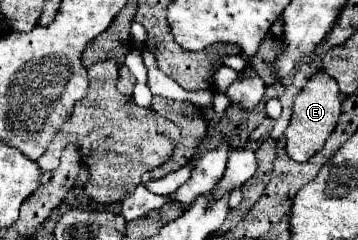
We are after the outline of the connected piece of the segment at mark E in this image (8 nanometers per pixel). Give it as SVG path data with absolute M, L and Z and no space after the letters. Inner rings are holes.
M325 71L315 73L307 81L307 85L301 89L301 93L295 97L293 117L285 131L287 155L297 163L303 163L309 157L313 157L325 145L327 137L333 133L333 129L339 121L339 115L341 115L341 93L339 93L337 81L331 79Z

